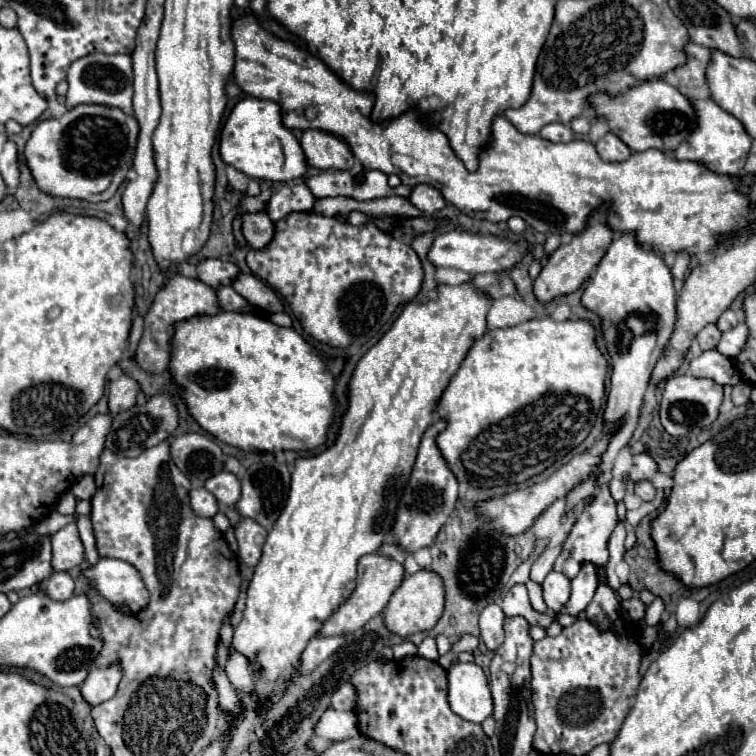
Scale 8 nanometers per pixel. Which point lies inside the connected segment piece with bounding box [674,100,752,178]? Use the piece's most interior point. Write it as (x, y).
(720, 143)

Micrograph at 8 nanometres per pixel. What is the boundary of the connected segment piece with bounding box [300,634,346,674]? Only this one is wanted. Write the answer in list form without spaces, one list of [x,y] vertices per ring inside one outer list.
[[[314,636],[300,658],[300,672],[312,672],[320,662],[324,662],[332,652],[336,652],[344,644],[346,636]]]

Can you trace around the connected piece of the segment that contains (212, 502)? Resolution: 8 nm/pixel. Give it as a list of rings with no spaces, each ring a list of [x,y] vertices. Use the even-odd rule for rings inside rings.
[[[206,488],[190,490],[190,506],[192,506],[194,514],[198,514],[202,518],[214,518],[214,514],[218,512],[218,502]]]

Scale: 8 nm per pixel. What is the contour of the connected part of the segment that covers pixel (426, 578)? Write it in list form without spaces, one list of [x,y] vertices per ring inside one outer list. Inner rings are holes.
[[[420,570],[416,574],[408,574],[400,588],[390,596],[386,610],[384,610],[384,626],[388,632],[406,638],[416,632],[430,630],[436,620],[440,620],[444,610],[444,588],[440,584],[440,576],[428,570]]]

